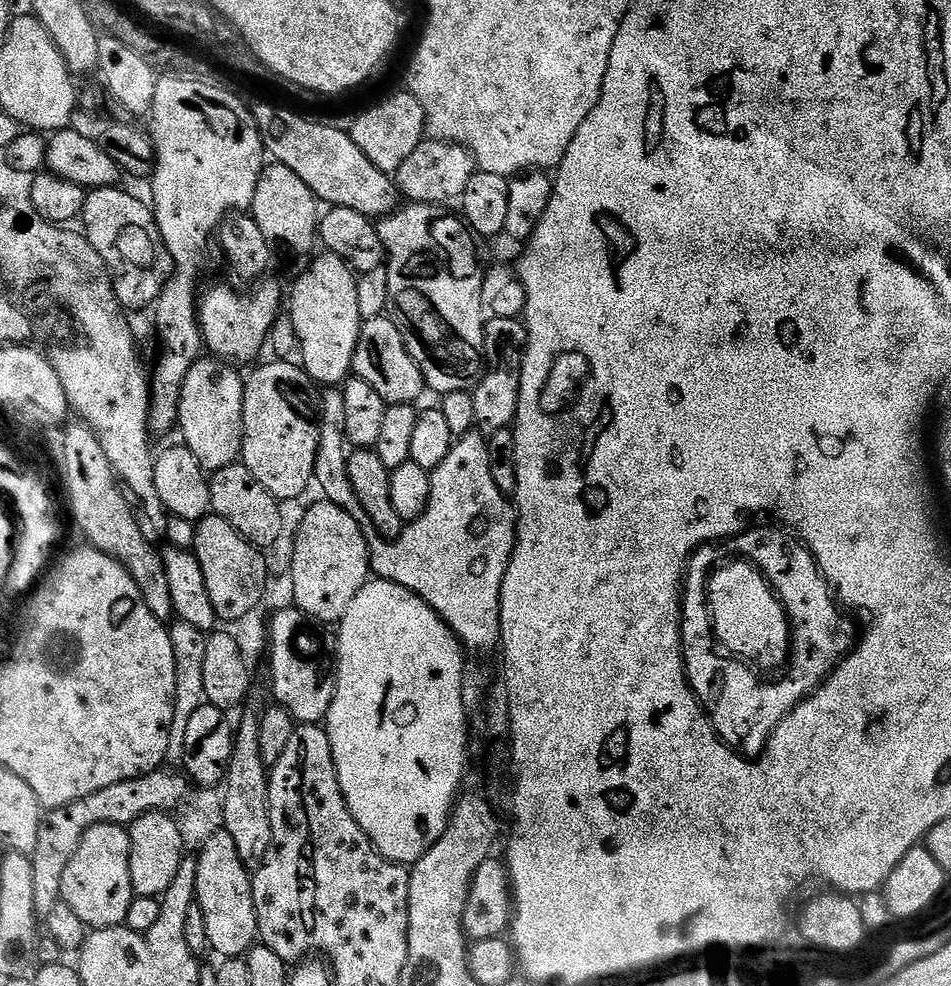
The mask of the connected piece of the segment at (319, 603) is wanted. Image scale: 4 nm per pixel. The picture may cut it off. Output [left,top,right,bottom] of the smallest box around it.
[292,503,370,626]

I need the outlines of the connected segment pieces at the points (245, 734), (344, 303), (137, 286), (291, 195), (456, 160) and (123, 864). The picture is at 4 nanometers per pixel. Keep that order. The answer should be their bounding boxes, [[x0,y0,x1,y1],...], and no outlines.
[[224,715,272,870],[290,255,360,386],[83,186,173,309],[250,162,320,257],[394,138,477,206],[60,824,134,929]]

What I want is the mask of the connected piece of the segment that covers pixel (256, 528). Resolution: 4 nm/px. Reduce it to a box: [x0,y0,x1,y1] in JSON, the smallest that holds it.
[208,462,281,550]

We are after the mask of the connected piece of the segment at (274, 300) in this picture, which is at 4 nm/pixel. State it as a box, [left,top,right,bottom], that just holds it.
[198,278,280,365]

